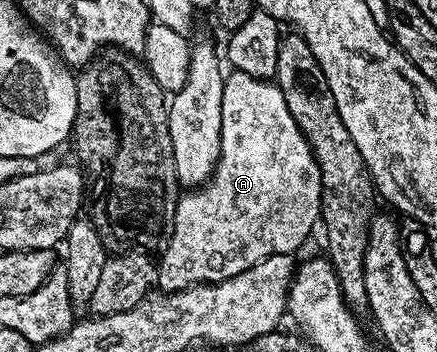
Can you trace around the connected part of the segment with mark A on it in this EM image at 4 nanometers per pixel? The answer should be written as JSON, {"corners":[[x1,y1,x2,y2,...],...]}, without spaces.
{"corners":[[236,70,230,71,225,78,223,86,223,114,221,115,221,149,215,170,209,175,204,184,185,190,177,197,175,210,175,226,171,238,167,242,164,252,160,253,156,261,157,283,156,287,162,292,178,292,192,284,217,284,221,280,231,278,251,266,255,266,263,258,275,254,284,256,296,253,296,248,318,227,321,219,321,175,319,166,313,157,311,146,305,135,299,130,295,118,291,118,291,110,287,110,287,102,283,102,283,94,277,89,276,83,251,78,251,74,243,74]]}

